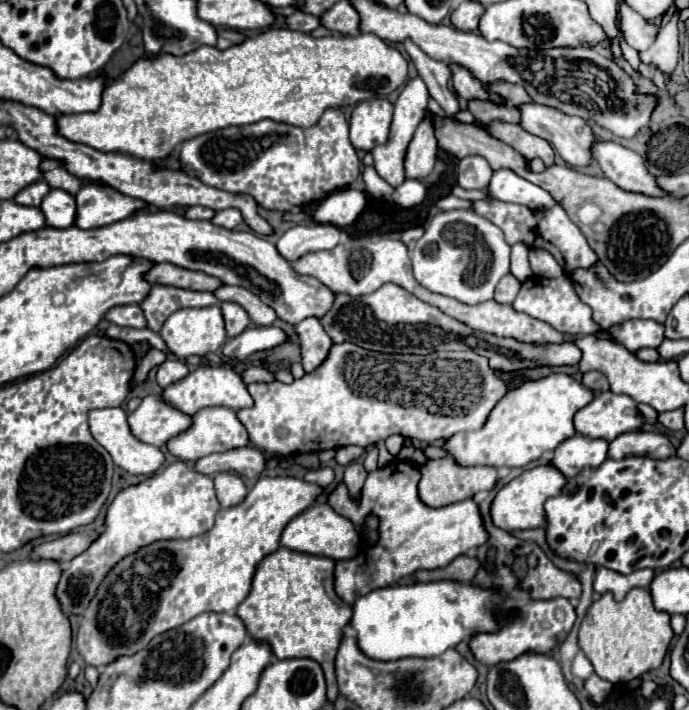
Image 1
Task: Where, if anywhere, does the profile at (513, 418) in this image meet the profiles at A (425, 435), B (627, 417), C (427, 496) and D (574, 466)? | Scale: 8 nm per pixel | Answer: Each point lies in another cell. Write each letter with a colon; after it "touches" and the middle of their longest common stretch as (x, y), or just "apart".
A: touches (487, 417)
B: touches (578, 410)
C: touches (470, 465)
D: touches (562, 441)

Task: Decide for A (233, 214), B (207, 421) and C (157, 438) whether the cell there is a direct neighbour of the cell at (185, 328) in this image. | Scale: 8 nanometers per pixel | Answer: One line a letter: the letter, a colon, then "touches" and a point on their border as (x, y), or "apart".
A: apart
B: apart
C: apart

